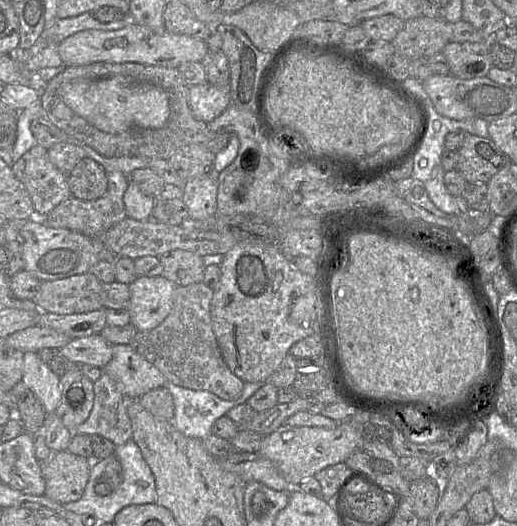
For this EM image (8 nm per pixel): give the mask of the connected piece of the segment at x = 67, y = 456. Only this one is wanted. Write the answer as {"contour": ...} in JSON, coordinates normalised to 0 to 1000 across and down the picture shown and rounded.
{"contour":[[[132,857],[103,861],[93,880],[81,886],[85,941],[118,958],[153,951],[170,918],[176,882],[176,875]]]}

